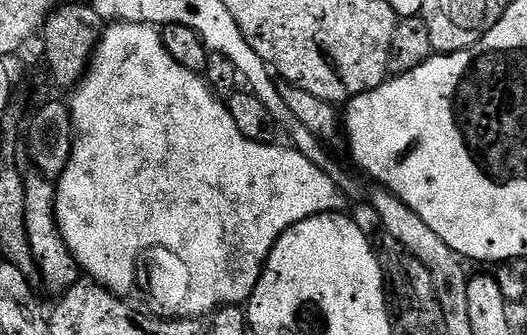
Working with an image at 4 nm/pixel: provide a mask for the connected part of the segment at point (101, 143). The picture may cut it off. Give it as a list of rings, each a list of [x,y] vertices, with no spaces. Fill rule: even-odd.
[[[111,22],[103,31],[103,36],[99,43],[95,45],[95,53],[91,55],[91,62],[87,65],[86,73],[74,87],[73,93],[69,98],[69,109],[71,111],[71,155],[69,156],[69,164],[65,168],[63,175],[57,179],[55,188],[55,219],[59,225],[61,236],[65,240],[65,244],[69,248],[69,252],[75,257],[75,265],[88,279],[94,280],[103,286],[110,294],[116,294],[132,304],[138,304],[145,308],[148,315],[157,318],[199,318],[203,314],[208,314],[221,306],[239,306],[246,303],[251,297],[253,288],[257,288],[257,280],[263,274],[263,267],[269,255],[271,248],[281,235],[289,228],[293,228],[298,222],[303,222],[306,218],[313,217],[314,214],[334,214],[344,209],[345,195],[337,188],[337,184],[333,184],[333,180],[329,180],[329,176],[325,176],[325,172],[321,172],[321,168],[317,168],[317,164],[313,164],[309,160],[305,160],[305,156],[301,156],[301,152],[297,152],[290,145],[275,146],[276,144],[268,144],[266,142],[254,142],[249,140],[241,132],[241,128],[237,128],[237,124],[233,121],[233,116],[227,110],[226,101],[217,99],[216,91],[207,85],[207,79],[202,73],[185,68],[181,64],[177,64],[177,60],[173,60],[173,56],[169,56],[169,52],[163,43],[162,33],[156,27],[146,22]]]

